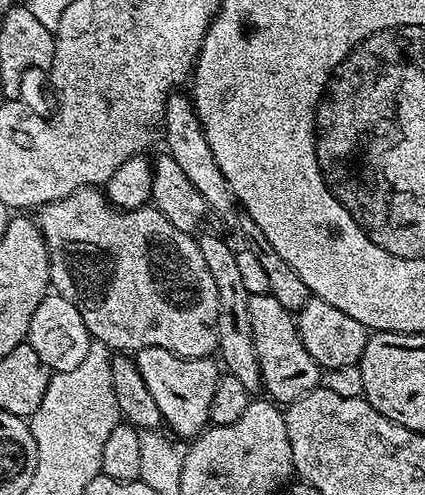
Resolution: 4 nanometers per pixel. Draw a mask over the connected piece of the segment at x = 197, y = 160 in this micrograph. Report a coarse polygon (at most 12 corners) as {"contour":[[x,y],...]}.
{"contour":[[167,97],[162,140],[209,211],[232,228],[240,208],[193,99]]}

